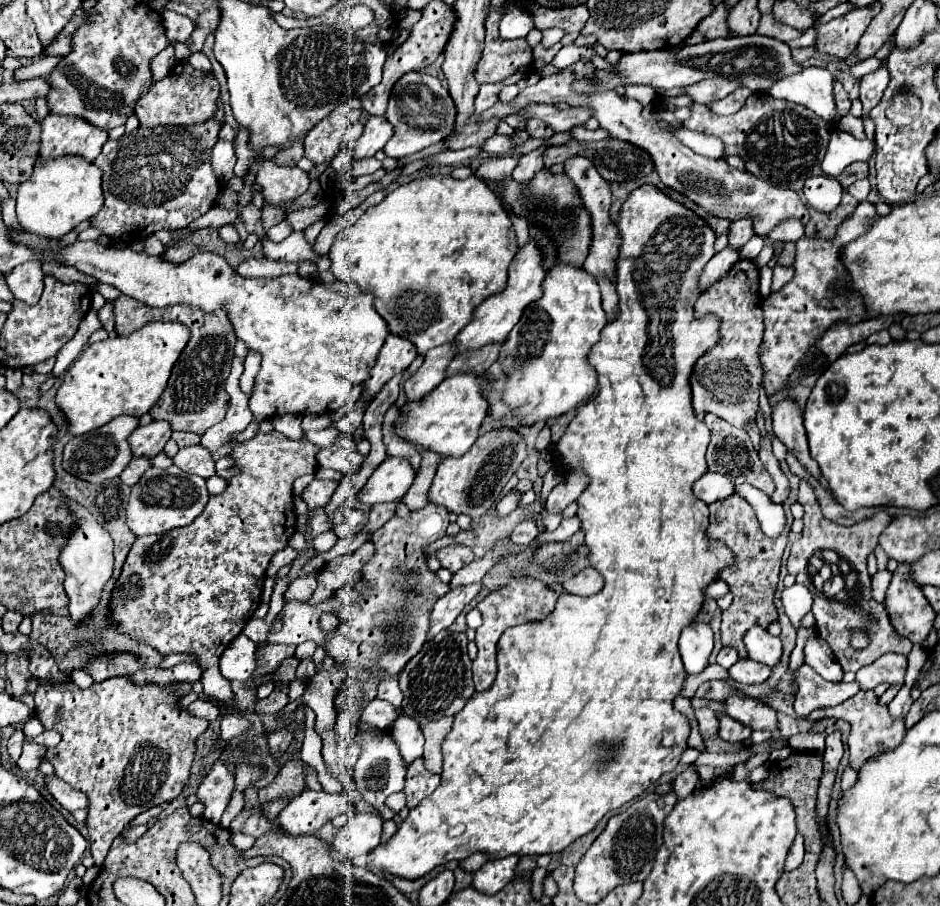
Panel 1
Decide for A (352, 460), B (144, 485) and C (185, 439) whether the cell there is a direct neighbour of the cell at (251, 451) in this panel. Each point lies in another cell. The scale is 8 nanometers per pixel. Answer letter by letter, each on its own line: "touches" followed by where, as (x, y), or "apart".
A: touches (315, 458)
B: touches (178, 527)
C: apart

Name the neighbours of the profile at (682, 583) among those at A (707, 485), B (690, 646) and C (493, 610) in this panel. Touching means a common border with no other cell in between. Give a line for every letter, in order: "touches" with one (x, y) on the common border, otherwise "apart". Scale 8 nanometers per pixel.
A: touches (694, 493)
B: touches (678, 647)
C: touches (502, 635)

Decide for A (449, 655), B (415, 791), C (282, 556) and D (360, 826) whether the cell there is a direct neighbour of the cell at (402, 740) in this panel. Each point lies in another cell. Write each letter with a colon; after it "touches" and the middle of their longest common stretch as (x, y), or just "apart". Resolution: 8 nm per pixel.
A: touches (411, 717)
B: touches (414, 761)
C: apart
D: apart

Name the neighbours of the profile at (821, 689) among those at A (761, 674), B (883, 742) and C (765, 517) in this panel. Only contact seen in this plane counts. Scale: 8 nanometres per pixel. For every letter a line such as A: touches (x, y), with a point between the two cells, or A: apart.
A: apart
B: touches (833, 705)
C: apart

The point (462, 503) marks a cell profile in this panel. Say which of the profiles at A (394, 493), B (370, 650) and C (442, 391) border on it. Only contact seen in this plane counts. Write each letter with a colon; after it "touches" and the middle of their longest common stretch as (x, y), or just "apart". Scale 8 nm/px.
A: apart
B: touches (430, 487)
C: touches (464, 453)

